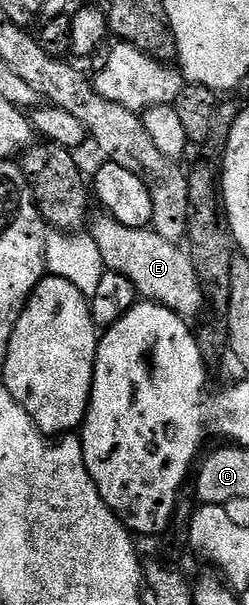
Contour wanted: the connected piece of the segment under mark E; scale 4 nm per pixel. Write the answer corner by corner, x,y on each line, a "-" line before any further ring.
107,212
101,215
96,223
91,223
90,233
98,244
98,252
102,252
107,269
122,272
134,284
141,299
170,308
185,320
192,320
195,314
203,312
206,307
206,287
200,282
200,273
187,249
158,236
154,228
130,228

